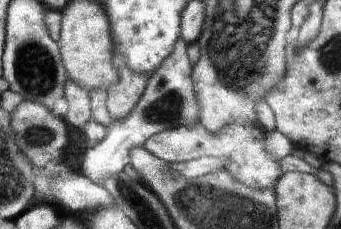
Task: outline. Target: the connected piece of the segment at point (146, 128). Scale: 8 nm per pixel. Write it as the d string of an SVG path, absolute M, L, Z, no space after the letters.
M183 39L176 41L171 55L155 69L148 81L144 95L127 117L112 120L108 132L99 143L91 145L84 153L79 173L95 183L102 184L106 177L122 172L130 164L130 152L143 147L145 142L156 133L182 125L191 127L199 122L199 107L195 99L195 89L191 82L192 62L188 57L188 45Z

